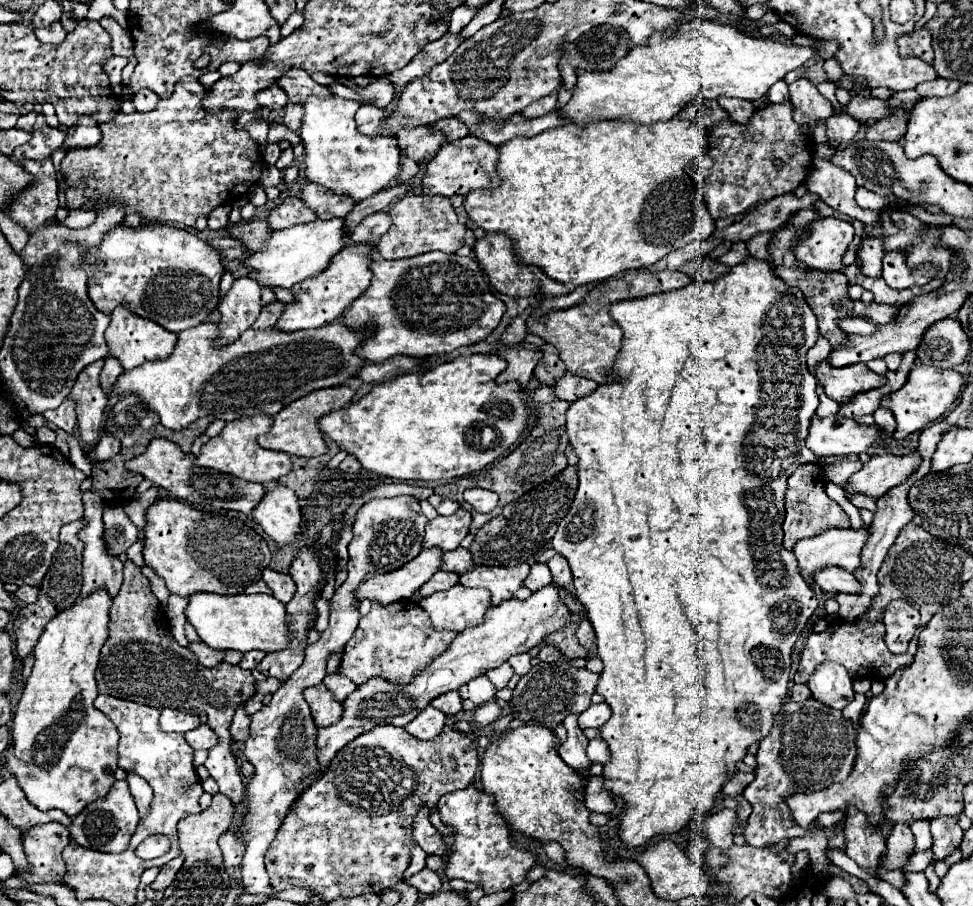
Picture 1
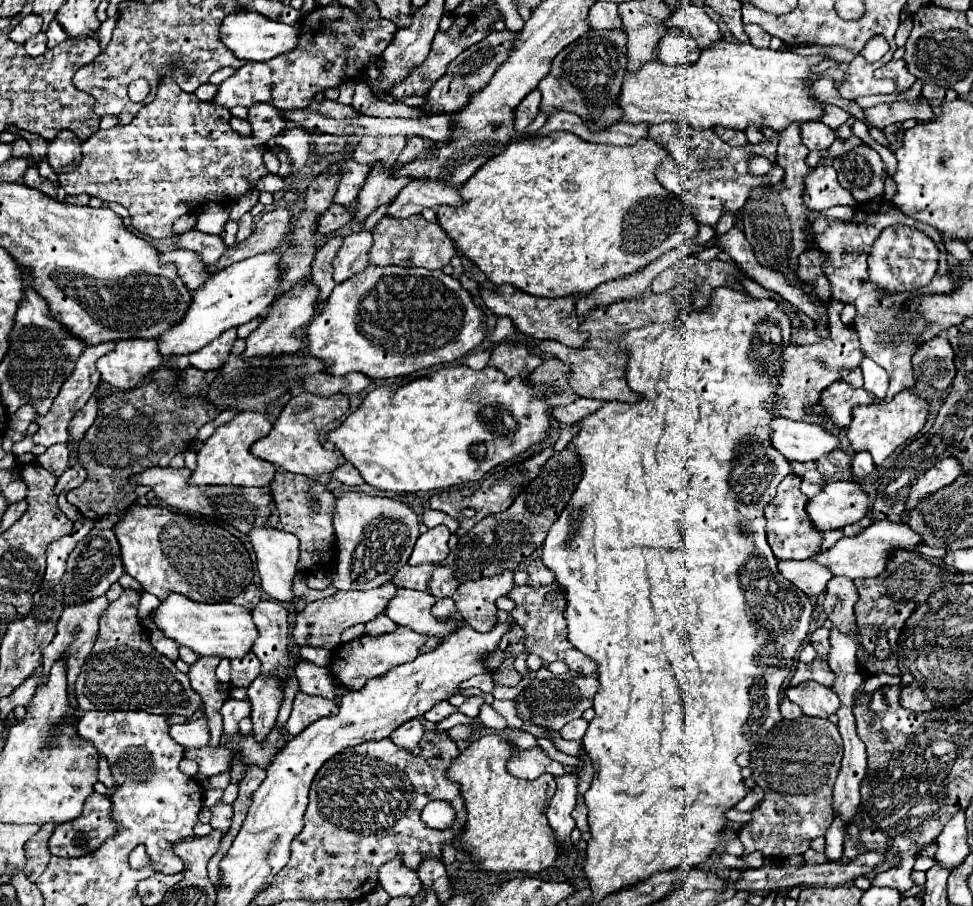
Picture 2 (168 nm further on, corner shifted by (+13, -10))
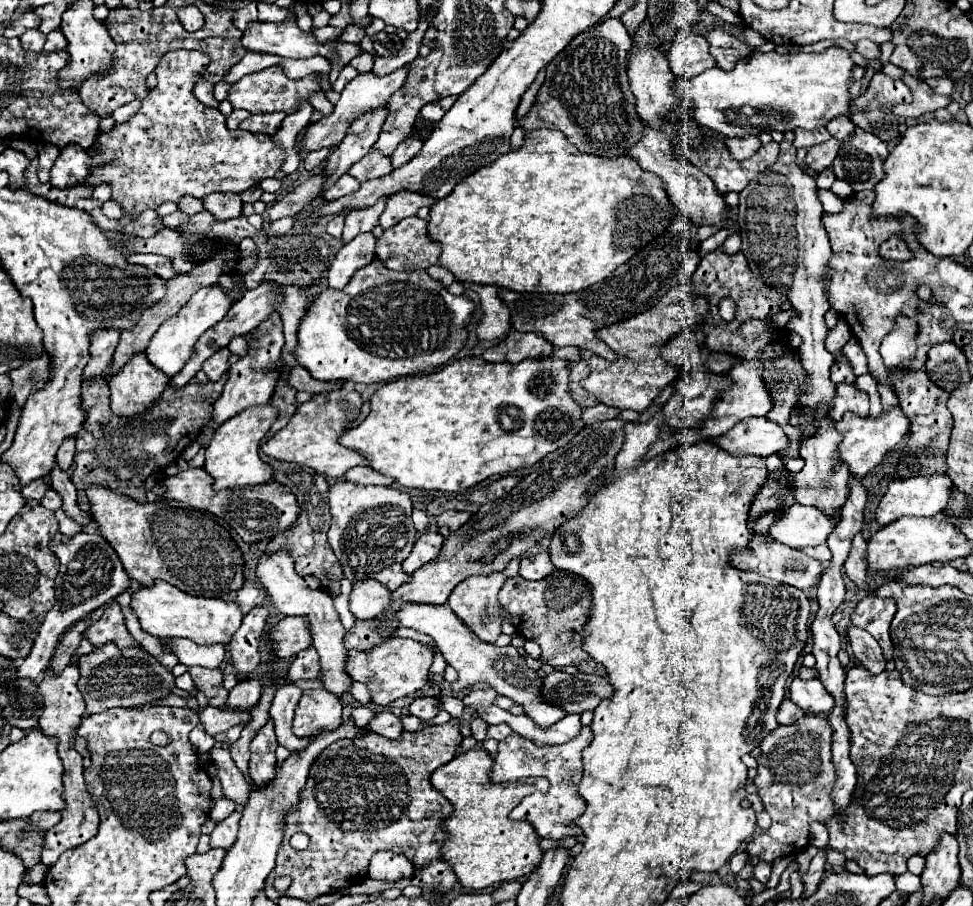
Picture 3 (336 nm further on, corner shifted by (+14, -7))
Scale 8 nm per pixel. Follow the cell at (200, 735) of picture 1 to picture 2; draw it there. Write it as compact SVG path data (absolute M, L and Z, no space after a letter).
M203 746L203 748L191 748L185 752L185 758L197 760L199 764L199 774L203 778L211 778L223 772L231 772L231 762L233 762L235 750L227 746Z

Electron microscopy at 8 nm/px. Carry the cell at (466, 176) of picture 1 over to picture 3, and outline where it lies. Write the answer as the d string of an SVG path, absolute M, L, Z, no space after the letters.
M398 191L388 199L386 209L380 215L380 225L382 225L382 229L388 229L388 227L396 225L398 221L402 221L410 215L416 215L416 211L420 207L424 207L424 205L430 207L432 203L434 203L434 199L428 195L420 195L420 193L412 193L412 191Z

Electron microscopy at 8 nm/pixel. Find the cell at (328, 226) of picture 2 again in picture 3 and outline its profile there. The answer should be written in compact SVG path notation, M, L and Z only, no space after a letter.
M338 213L338 215L334 215L334 217L328 221L326 231L328 231L332 237L340 237L340 235L342 235L342 227L344 227L344 215Z

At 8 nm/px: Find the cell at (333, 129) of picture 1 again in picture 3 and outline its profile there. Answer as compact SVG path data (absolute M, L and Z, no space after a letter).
M346 173L346 175L342 175L342 179L338 179L338 183L336 183L330 191L326 191L324 199L326 199L326 201L336 201L336 199L340 199L340 197L344 197L344 195L352 195L352 193L358 191L358 189L360 189L360 181Z

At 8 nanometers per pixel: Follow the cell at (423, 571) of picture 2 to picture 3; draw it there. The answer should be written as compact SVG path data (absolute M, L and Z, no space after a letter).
M394 563L394 567L386 567L386 571L380 571L378 575L374 575L376 581L384 583L390 591L398 589L402 583L406 583L410 579L410 575L406 575L402 571L402 565L400 563Z

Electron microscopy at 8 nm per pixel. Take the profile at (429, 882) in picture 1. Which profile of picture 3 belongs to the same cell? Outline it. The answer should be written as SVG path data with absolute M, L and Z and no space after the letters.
M378 851L374 859L370 859L368 875L370 879L380 879L380 881L410 879L414 875L414 865L404 855L390 853L390 851Z

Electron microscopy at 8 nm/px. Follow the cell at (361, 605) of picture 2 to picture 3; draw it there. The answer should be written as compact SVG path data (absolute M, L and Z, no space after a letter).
M284 617L276 627L268 631L270 639L276 641L276 649L280 659L288 659L298 655L300 651L312 647L312 635L306 617Z

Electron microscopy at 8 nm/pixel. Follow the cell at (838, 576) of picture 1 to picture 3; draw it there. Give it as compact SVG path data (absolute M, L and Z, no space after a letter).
M758 535L752 537L750 541L750 547L744 551L744 553L734 553L732 559L730 559L730 565L738 567L738 569L748 569L748 571L756 571L760 575L766 575L770 579L776 579L780 583L786 583L786 585L794 585L802 591L810 591L812 587L818 585L818 579L822 577L824 573L824 567L820 561L804 555L802 551L798 549L792 549L792 547L786 547L774 539L762 539Z

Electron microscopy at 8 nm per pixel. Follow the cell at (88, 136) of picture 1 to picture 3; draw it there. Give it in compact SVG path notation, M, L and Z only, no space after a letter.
M66 145L60 149L60 155L50 169L50 183L58 189L68 189L86 181L90 173L90 157L78 145Z

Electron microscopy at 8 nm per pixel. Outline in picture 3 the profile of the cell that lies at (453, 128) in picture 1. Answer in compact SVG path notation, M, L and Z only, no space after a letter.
M406 137L398 147L396 151L392 153L392 163L394 163L394 169L396 167L402 167L404 163L408 163L414 155L418 155L418 151L422 149L424 141L418 139L418 137Z

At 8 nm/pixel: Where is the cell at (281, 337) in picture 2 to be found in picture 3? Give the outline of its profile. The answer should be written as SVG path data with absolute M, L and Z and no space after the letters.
M274 313L266 323L258 325L252 331L252 339L248 343L248 351L244 357L240 357L228 371L228 381L226 387L220 395L220 399L214 405L214 415L212 419L220 425L222 421L230 419L232 415L248 409L250 405L266 405L274 393L276 381L280 377L280 353L282 353L282 345L284 345L284 331L282 331L282 317L278 313Z

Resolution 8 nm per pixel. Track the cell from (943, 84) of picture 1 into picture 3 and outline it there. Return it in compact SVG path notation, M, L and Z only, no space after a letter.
M928 79L926 83L932 87L932 91L936 91L940 95L952 95L954 83L950 79Z

